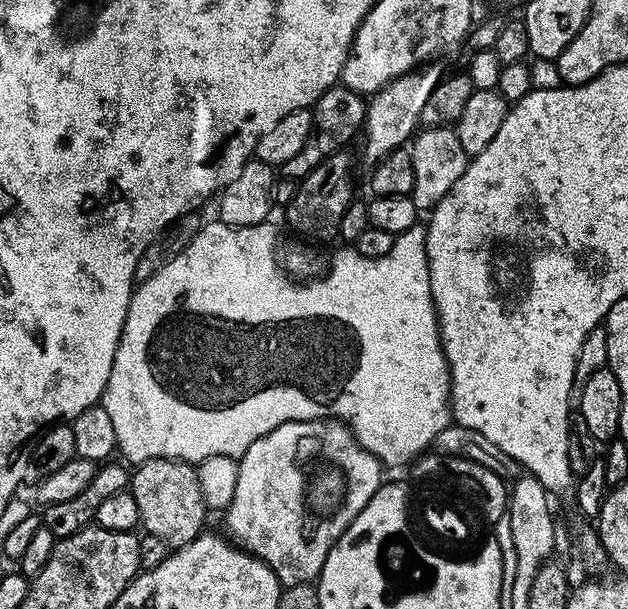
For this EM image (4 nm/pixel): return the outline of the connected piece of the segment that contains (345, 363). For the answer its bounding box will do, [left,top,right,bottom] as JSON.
[102,221,452,468]

